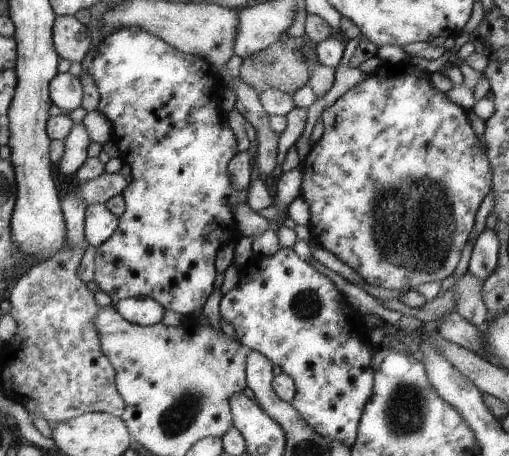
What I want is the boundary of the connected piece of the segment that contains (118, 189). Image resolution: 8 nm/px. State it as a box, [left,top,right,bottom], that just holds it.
[79,174,128,204]

